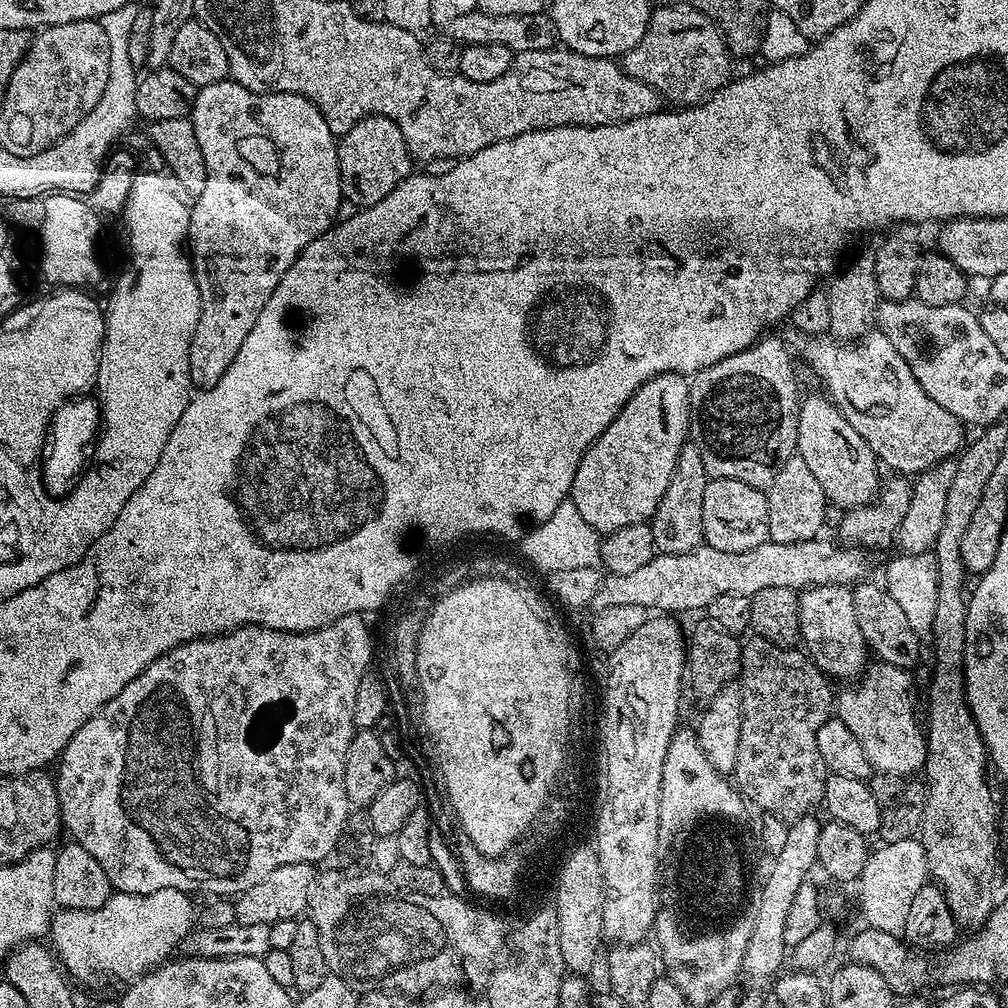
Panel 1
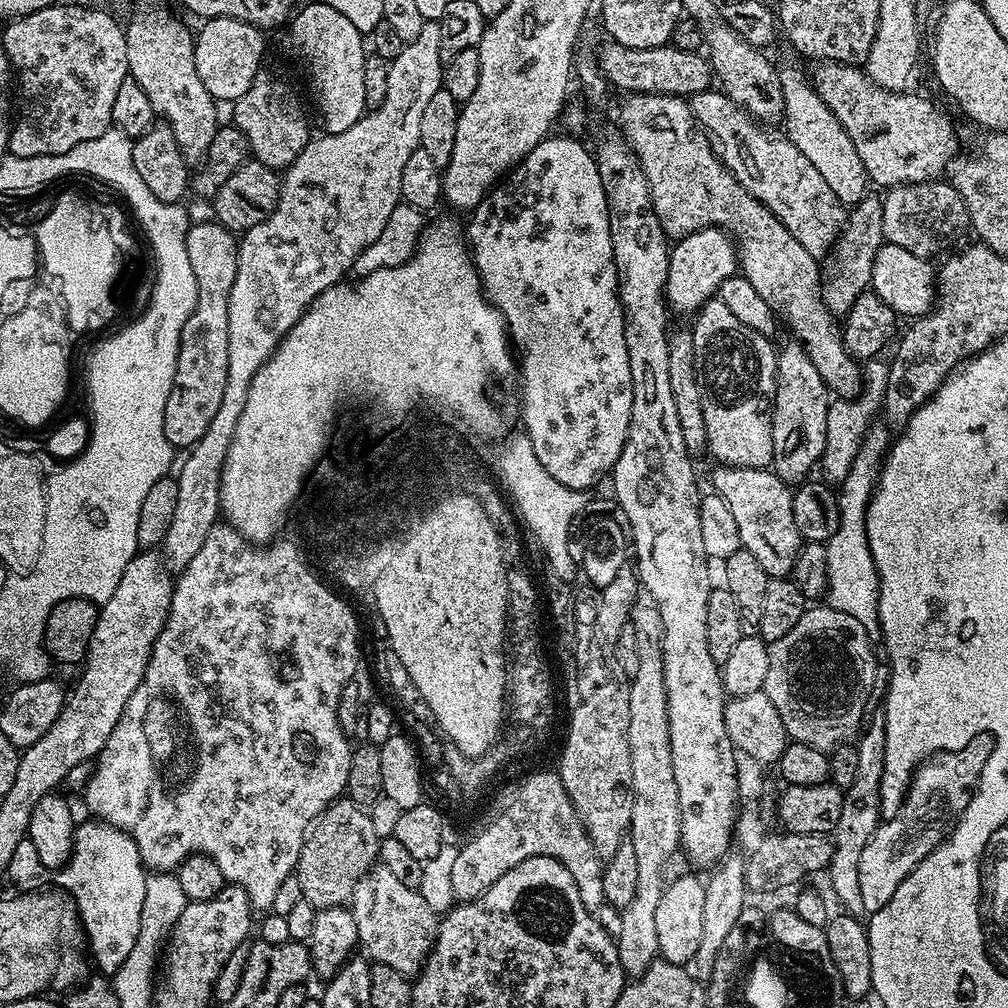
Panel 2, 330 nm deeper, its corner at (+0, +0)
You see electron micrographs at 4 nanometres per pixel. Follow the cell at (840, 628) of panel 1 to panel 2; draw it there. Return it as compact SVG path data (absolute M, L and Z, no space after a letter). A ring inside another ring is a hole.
M717 467L712 476L715 495L730 506L738 521L740 547L750 550L769 578L784 578L793 571L799 556L802 537L794 522L793 489L775 471L766 468Z

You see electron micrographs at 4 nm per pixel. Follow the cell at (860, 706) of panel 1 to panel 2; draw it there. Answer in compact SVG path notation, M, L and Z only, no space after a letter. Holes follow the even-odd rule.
M812 606L804 611L802 618L798 618L798 626L794 626L790 634L768 644L770 670L766 670L762 691L768 695L770 702L774 702L774 708L778 710L789 737L795 743L809 744L828 752L851 741L848 739L861 731L866 716L864 707L876 684L876 652L868 637L871 636L869 629L864 628L858 618L850 618L850 614L842 614L827 606L816 607L820 606Z

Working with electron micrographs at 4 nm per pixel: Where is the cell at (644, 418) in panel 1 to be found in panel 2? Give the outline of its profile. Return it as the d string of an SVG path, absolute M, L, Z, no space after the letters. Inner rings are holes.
M703 228L671 245L664 287L665 301L673 313L691 317L719 293L722 282L738 272L738 248L723 228Z

